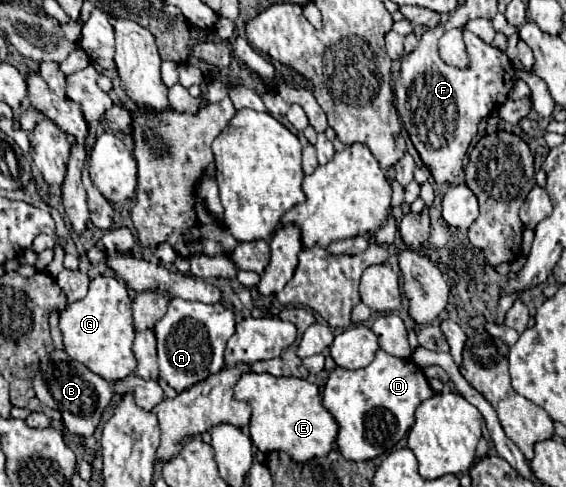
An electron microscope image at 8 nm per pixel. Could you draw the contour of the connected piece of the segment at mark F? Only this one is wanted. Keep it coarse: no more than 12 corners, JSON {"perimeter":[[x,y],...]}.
{"perimeter":[[439,27],[403,57],[395,107],[433,179],[453,183],[515,71],[465,31],[467,69]]}

